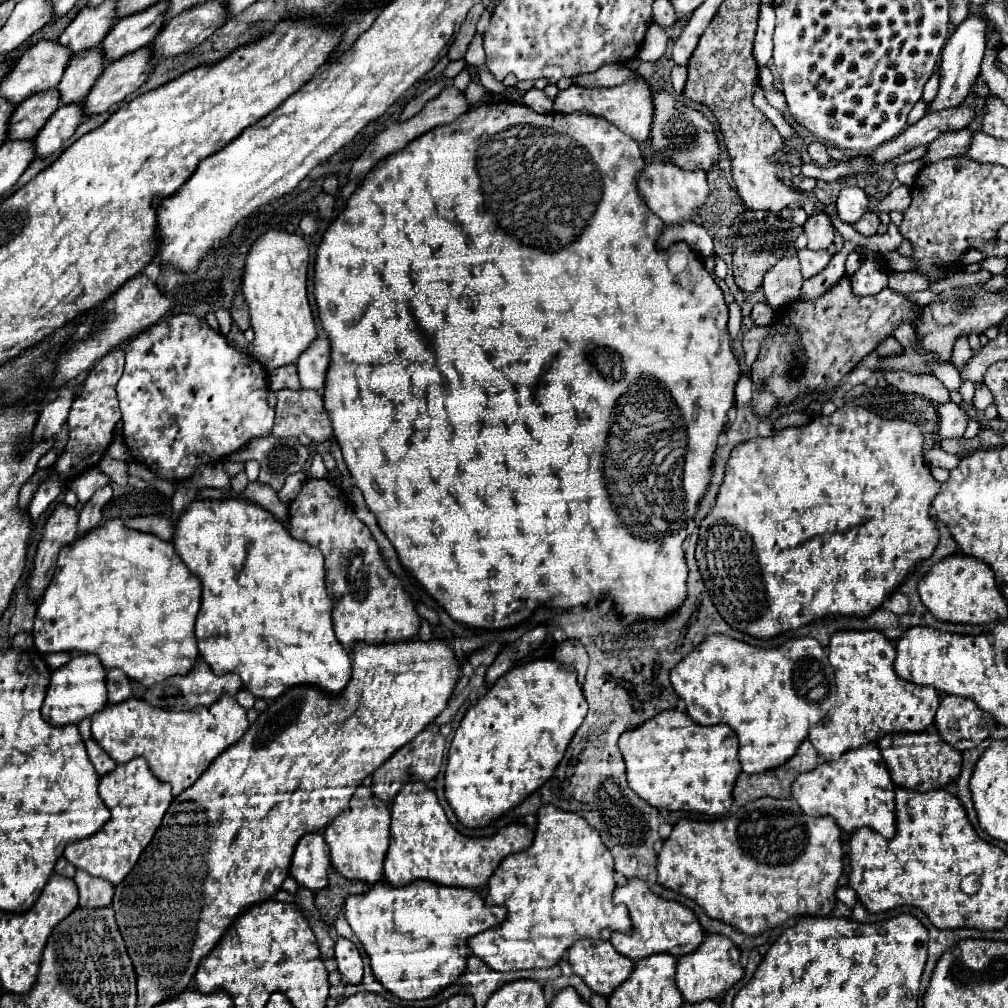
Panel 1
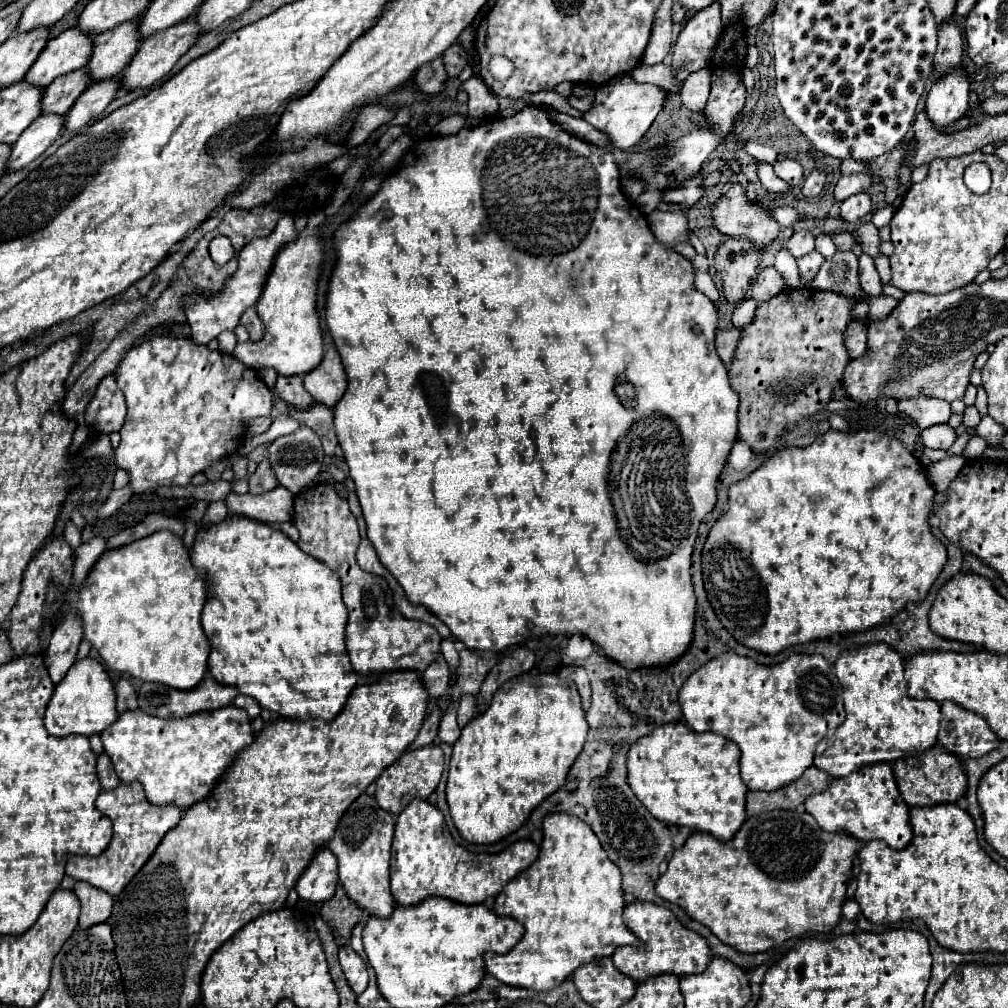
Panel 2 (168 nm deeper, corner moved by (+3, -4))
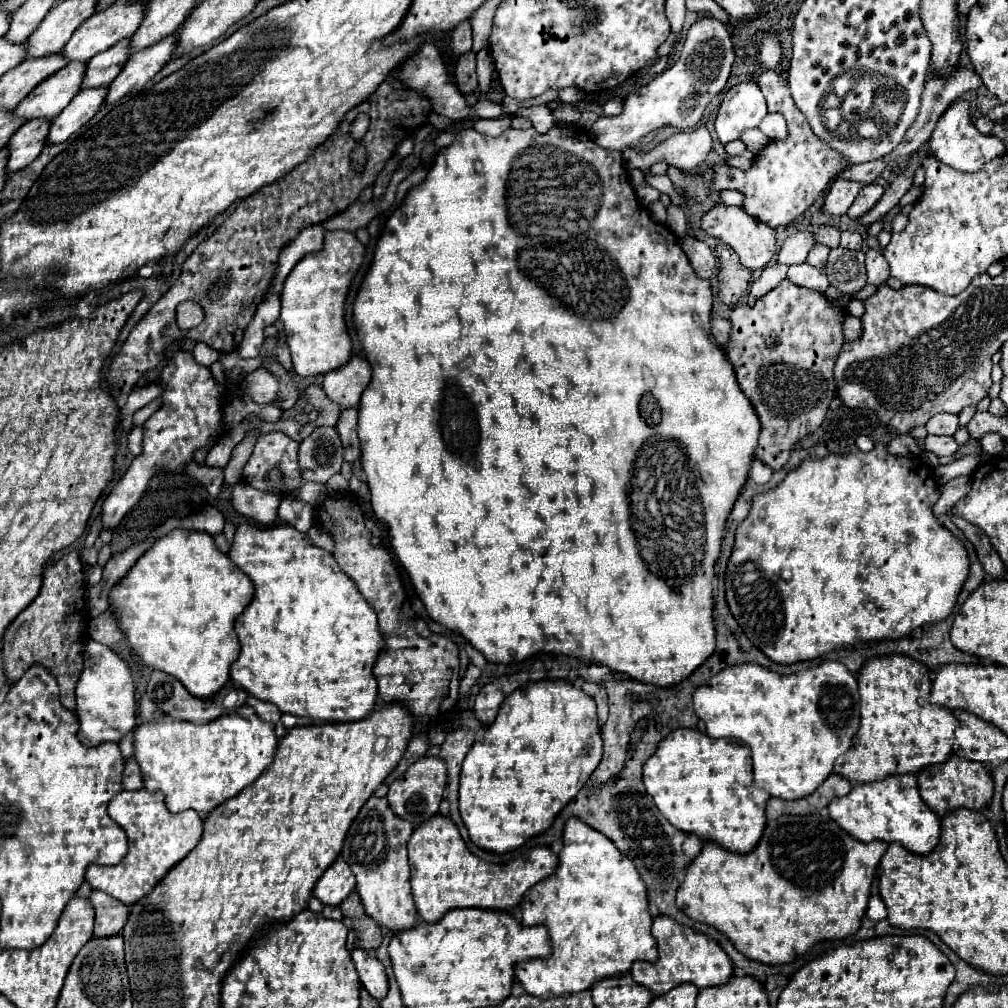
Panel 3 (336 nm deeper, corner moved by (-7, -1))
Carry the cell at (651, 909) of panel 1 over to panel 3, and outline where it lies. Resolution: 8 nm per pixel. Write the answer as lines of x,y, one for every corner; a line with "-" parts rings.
668,916
654,918
652,934
658,940
658,952
660,952
658,962
654,962
654,964
634,962
630,974
638,984
642,984
644,988
650,988
650,992
654,996
662,996
668,990
672,990
680,984
686,984
686,982
694,984
700,990
700,988
708,988
708,986
722,986
730,980
730,976
734,972
730,958
726,956
724,948
716,940
712,940
688,926
682,926

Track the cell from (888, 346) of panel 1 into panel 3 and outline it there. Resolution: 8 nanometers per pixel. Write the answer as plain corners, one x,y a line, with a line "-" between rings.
846,314
844,322
842,322
842,330
844,330
844,336
846,336
846,340
856,340
856,338
860,336
860,328
862,328
862,324
860,324
860,318

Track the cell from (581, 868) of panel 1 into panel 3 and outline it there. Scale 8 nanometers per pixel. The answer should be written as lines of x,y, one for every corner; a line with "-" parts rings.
570,818
564,826
564,848
560,852
560,864
556,872
532,886
522,902
522,924
524,926
546,926
552,940
552,956
546,960
524,960
516,964
516,980
524,986
530,996
556,998
568,996
582,990
590,990
594,982
606,976
628,974
636,960
656,962
658,950
656,940
650,932
652,916
648,912
646,886
634,866
634,862
618,852
618,848
598,830
590,828
582,820

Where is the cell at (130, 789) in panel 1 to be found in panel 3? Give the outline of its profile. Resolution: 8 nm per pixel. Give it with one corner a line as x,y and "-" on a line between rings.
122,790
108,804
108,814
116,820
128,836
128,854
116,866
92,866
86,870
86,880
94,890
102,890
124,904
136,904
142,896
148,896
158,880
170,872
202,838
202,820
194,810
182,814
168,812
164,796
148,790

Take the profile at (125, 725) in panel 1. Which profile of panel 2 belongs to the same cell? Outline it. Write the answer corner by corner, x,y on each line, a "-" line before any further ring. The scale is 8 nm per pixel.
236,705
220,707
220,711
202,711
188,719
160,719
136,709
118,715
116,723
100,739
122,783
140,781
150,803
174,803
186,809
212,791
216,779
234,761
236,751
254,741
254,731
248,713

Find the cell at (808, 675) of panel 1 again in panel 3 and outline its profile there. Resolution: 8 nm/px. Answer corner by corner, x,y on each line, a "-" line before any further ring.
822,662
800,674
780,676
758,664
728,666
712,676
693,694
694,712
700,719
697,728
710,738
736,738
750,746
754,760
754,784
770,796
782,800
798,800
810,796
834,772
834,762
850,746
860,728
860,694
858,680
840,662

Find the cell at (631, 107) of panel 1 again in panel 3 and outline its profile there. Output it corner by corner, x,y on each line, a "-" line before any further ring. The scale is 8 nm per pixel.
708,16
700,18
688,30
682,56
668,70
664,70
664,74
658,74
646,86
628,94
624,98
624,110
620,116
598,118
596,124
588,130
588,134
602,148
622,152
656,128
662,126
674,126
678,130
694,128
702,120
710,100
724,90
732,62
734,44
730,40
730,32
726,30
726,26
716,18

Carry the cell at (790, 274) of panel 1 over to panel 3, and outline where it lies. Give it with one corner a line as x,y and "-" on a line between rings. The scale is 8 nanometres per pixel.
774,262
774,264
766,266
766,268
762,270
760,278
756,278
756,280
752,282
750,294
756,296
756,298
760,298
760,296
764,296
766,292
770,292
772,288
776,288
784,278
786,278
786,266

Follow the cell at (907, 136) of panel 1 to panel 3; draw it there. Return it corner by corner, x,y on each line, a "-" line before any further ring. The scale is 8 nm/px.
836,178
824,198
822,212
828,216
844,216
862,186
864,184
860,184
860,182
848,182
848,180

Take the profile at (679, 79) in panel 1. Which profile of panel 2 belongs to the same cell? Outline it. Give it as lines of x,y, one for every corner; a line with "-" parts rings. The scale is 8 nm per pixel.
658,63
658,65
642,65
642,67
636,67
632,71
632,77
636,77
638,83
654,83
654,85
660,85
664,89
668,89
670,93
678,93
680,89
680,81
672,75
672,69

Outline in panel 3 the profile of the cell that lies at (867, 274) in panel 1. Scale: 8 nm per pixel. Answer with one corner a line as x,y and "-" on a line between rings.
868,250
866,252
866,276
868,276
868,282
874,286
884,284
890,278
886,258
880,250

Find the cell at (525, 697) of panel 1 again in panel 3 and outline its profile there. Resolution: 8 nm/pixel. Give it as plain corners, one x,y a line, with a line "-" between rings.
542,680
506,696
496,720
486,728
484,740
476,742
460,774
460,816
470,840
488,852
506,854
524,846
532,836
546,832
558,812
576,798
602,760
602,738
596,704
580,688
564,680

